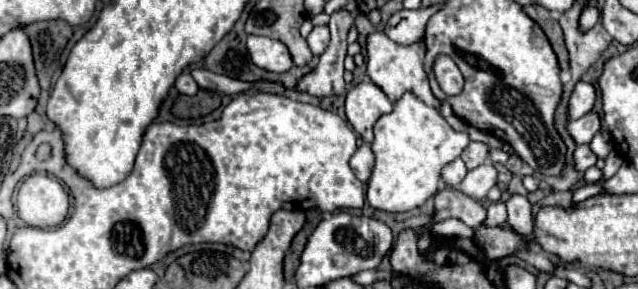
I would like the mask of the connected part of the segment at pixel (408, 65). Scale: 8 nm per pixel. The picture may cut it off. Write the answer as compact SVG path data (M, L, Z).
M373 33L367 39L367 75L371 77L371 81L375 85L379 85L383 89L383 93L391 99L391 103L399 101L403 93L411 91L415 97L419 97L423 103L429 103L433 107L439 109L439 113L445 117L445 121L455 129L455 131L463 131L467 133L469 125L459 119L453 111L453 107L449 103L443 103L441 99L437 99L429 87L429 79L425 77L423 71L423 55L425 55L425 47L423 47L423 37L411 45L401 45L391 41L385 33Z

